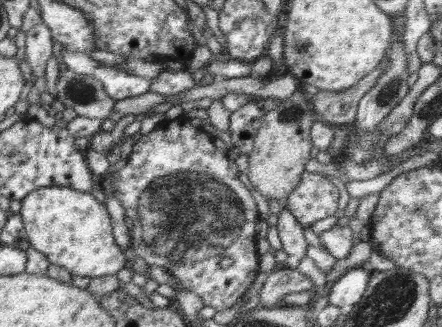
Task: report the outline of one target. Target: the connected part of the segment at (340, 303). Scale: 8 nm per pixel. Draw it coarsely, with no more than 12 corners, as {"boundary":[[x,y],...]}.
{"boundary":[[361,267],[342,273],[325,290],[329,304],[355,306],[370,275]]}

